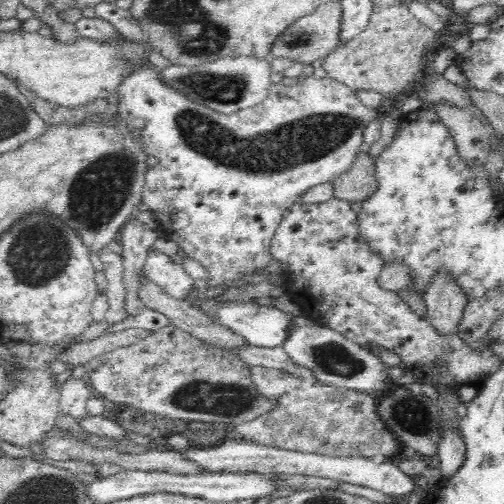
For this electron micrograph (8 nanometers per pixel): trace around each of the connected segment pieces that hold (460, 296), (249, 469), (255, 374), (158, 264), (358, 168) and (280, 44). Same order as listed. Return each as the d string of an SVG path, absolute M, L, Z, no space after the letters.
M440 267L423 290L430 325L441 334L456 334L469 299L448 267Z
M226 440L222 444L208 448L190 448L180 451L182 457L190 457L197 464L200 464L205 473L260 473L260 474L298 474L304 476L320 476L350 482L356 486L372 488L378 492L384 492L388 496L408 498L417 489L414 477L402 472L399 466L394 466L384 460L372 460L364 456L337 457L327 454L314 454L311 452L298 452L284 450L273 446L260 445L249 442L230 442Z
M253 366L252 376L250 377L265 396L273 399L299 388L302 384L300 377L286 371L265 368L264 366Z
M149 250L143 273L161 292L175 300L187 300L194 289L194 279L188 276L182 265L158 250Z
M368 153L358 154L352 170L333 180L334 196L352 202L364 202L378 190L376 161Z
M341 1L320 3L313 11L294 19L269 46L267 58L290 58L301 62L308 67L314 60L328 56L340 45L340 32L342 32L342 5Z

